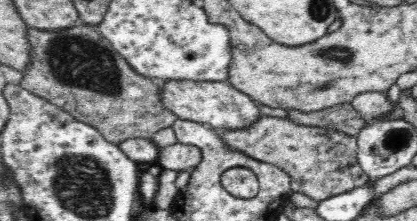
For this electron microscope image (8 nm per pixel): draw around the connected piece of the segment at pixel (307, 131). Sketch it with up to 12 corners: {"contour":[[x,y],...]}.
{"contour":[[265,115],[218,133],[320,202],[366,185],[356,138]]}

